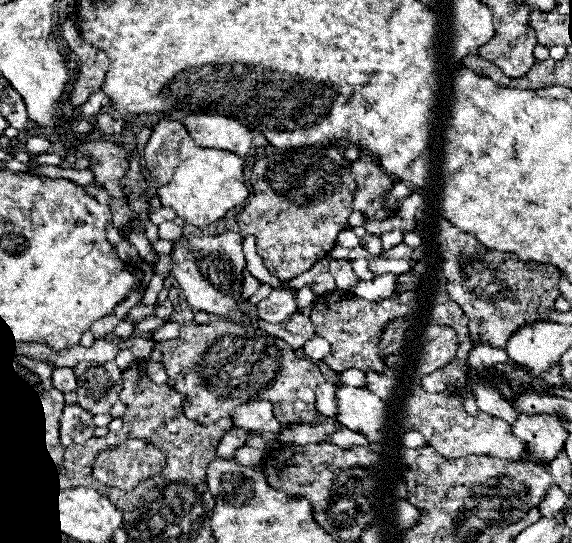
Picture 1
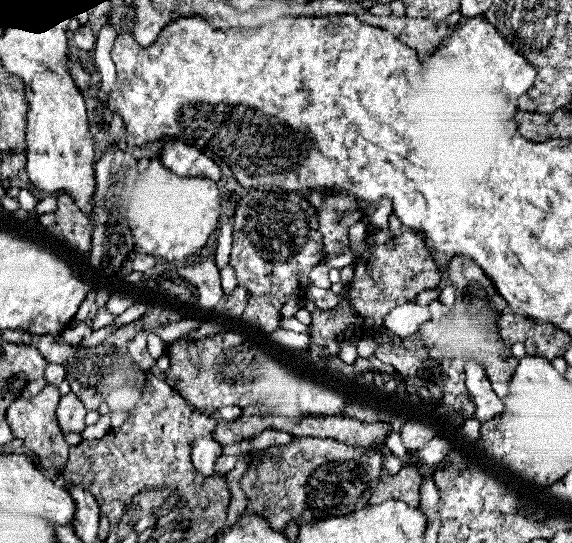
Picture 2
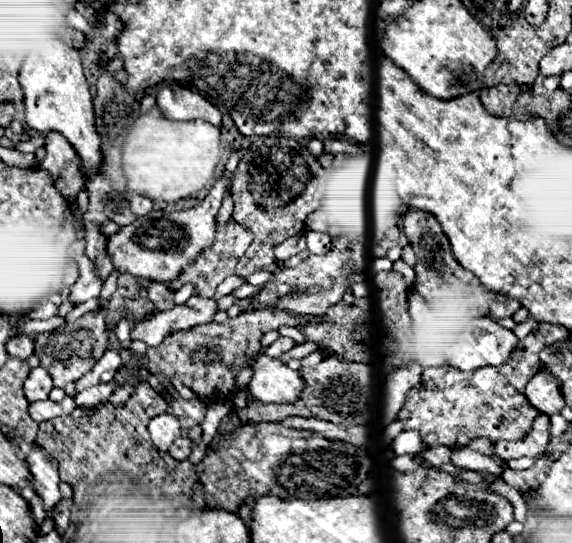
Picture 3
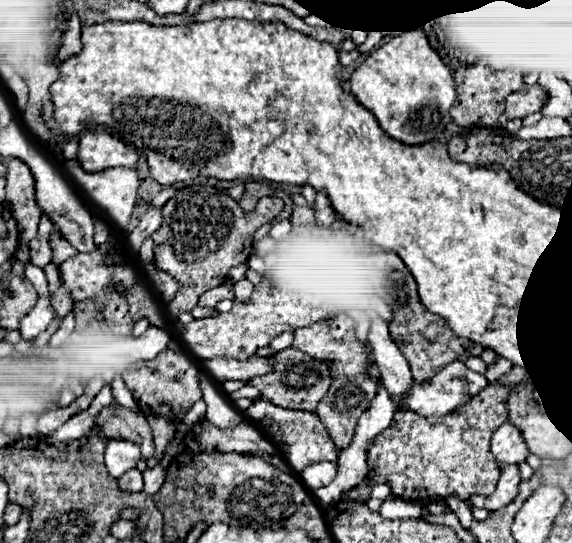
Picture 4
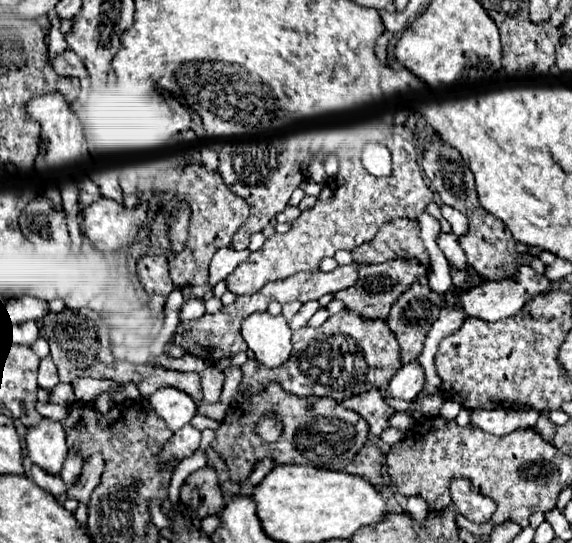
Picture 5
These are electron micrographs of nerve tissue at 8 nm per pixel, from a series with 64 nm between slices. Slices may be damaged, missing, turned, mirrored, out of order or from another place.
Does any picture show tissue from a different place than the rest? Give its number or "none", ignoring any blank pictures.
none

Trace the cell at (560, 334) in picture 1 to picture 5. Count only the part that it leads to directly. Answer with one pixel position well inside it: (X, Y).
(494, 301)

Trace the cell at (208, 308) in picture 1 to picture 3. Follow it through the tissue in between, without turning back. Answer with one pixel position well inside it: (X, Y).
(158, 247)

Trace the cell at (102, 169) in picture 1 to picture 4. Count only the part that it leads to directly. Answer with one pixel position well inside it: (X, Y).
(21, 199)

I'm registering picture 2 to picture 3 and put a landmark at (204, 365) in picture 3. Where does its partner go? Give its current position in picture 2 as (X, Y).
(242, 375)

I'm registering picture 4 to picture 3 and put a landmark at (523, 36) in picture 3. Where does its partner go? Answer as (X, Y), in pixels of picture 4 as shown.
(489, 77)

